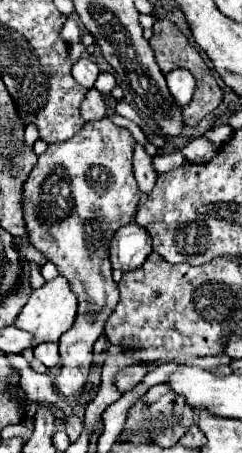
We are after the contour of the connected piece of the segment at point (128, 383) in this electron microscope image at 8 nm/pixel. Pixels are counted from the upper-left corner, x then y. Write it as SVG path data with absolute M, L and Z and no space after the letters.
M133 364L133 366L127 366L123 368L119 374L117 374L117 390L119 392L129 392L133 390L147 374L149 370L141 364Z

